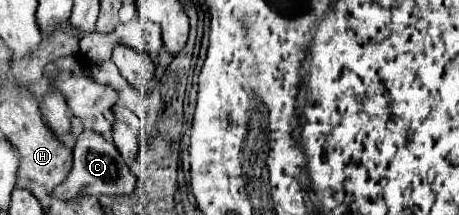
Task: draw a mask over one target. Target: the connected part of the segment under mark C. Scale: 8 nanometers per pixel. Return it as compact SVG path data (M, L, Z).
M85 129L75 147L73 147L73 169L67 177L67 181L55 189L57 197L65 199L75 199L75 195L109 195L109 197L121 197L121 195L131 195L135 191L135 175L131 173L129 165L117 151L117 147L95 133L93 129Z

